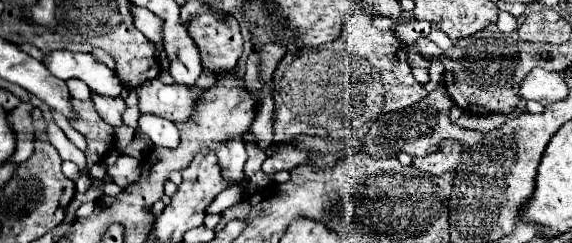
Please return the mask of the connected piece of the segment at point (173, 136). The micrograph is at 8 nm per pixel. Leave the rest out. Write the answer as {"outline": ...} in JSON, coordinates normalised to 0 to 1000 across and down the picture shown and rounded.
{"outline":[[[245,473],[240,539],[262,564],[269,597],[283,597],[283,605],[308,605],[315,564],[308,514],[276,473]]]}

